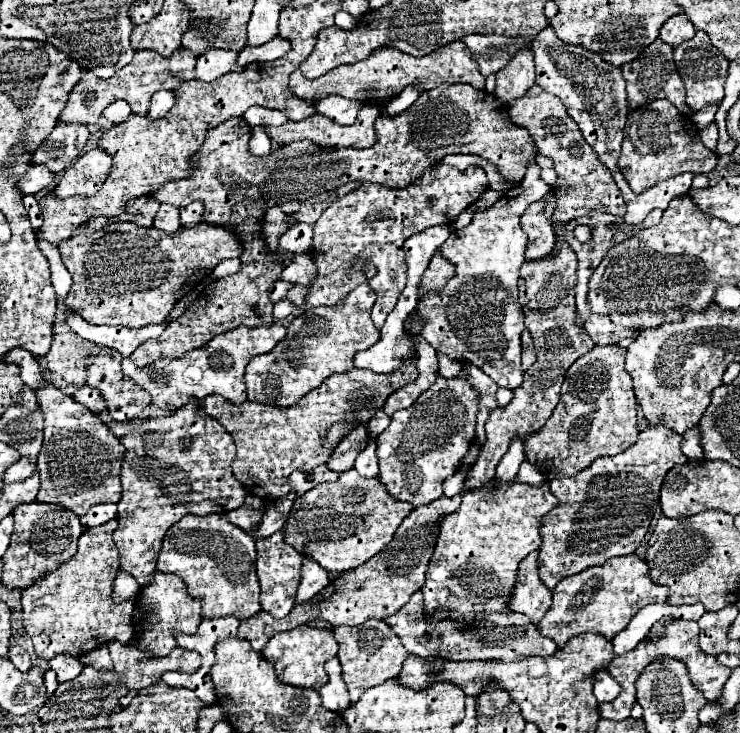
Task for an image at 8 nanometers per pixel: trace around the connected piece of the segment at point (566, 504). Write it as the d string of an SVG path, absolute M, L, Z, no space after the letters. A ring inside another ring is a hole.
M646 426L640 432L640 438L634 446L630 446L626 452L616 454L616 456L606 456L606 458L596 458L592 466L582 470L576 476L558 476L550 482L550 488L554 490L554 496L558 498L558 508L548 512L542 518L540 524L540 536L542 536L542 546L538 554L538 572L540 580L554 590L556 584L572 574L578 574L590 566L604 564L608 558L614 556L626 556L634 554L636 548L640 546L642 538L648 532L650 520L654 512L658 510L658 498L660 498L660 486L666 476L666 472L674 464L684 464L688 462L686 456L680 450L682 436L674 434L672 430L664 426Z

